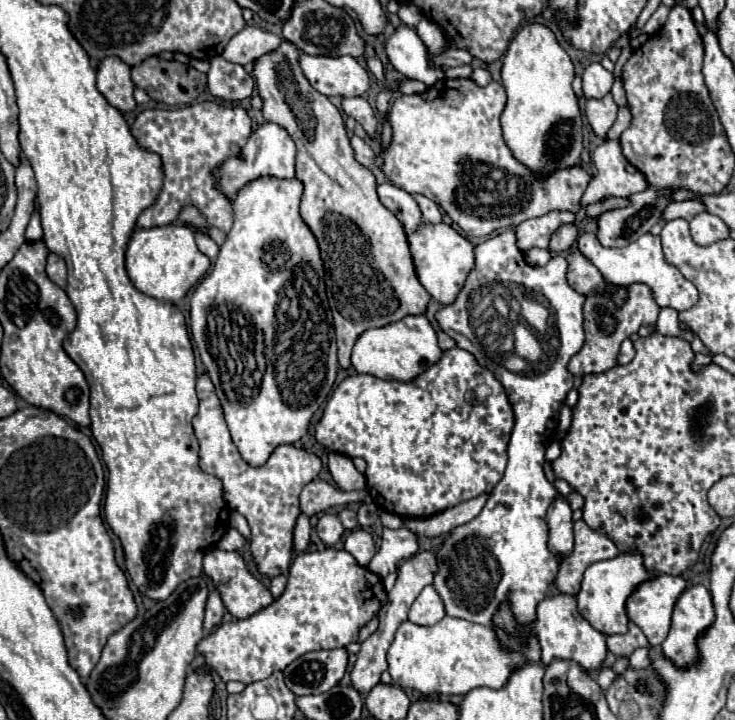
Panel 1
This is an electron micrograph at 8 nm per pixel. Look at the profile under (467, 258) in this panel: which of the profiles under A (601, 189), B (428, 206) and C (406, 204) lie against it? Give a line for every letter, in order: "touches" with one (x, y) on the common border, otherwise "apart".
A: apart
B: touches (432, 222)
C: touches (416, 228)

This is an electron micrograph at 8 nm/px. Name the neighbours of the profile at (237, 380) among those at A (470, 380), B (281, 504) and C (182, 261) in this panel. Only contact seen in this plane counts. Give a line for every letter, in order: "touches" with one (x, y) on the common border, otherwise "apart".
A: touches (328, 396)
B: touches (230, 433)
C: touches (203, 278)

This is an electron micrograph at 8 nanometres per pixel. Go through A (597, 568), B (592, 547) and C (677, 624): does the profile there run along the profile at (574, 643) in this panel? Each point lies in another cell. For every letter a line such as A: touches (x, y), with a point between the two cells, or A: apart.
A: touches (586, 619)
B: touches (568, 594)
C: apart

